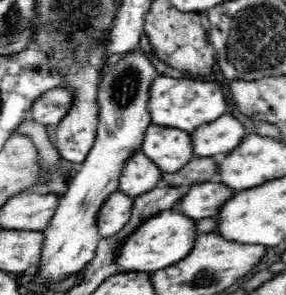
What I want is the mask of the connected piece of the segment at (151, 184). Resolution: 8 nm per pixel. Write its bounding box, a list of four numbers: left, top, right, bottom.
[119,152,164,198]

